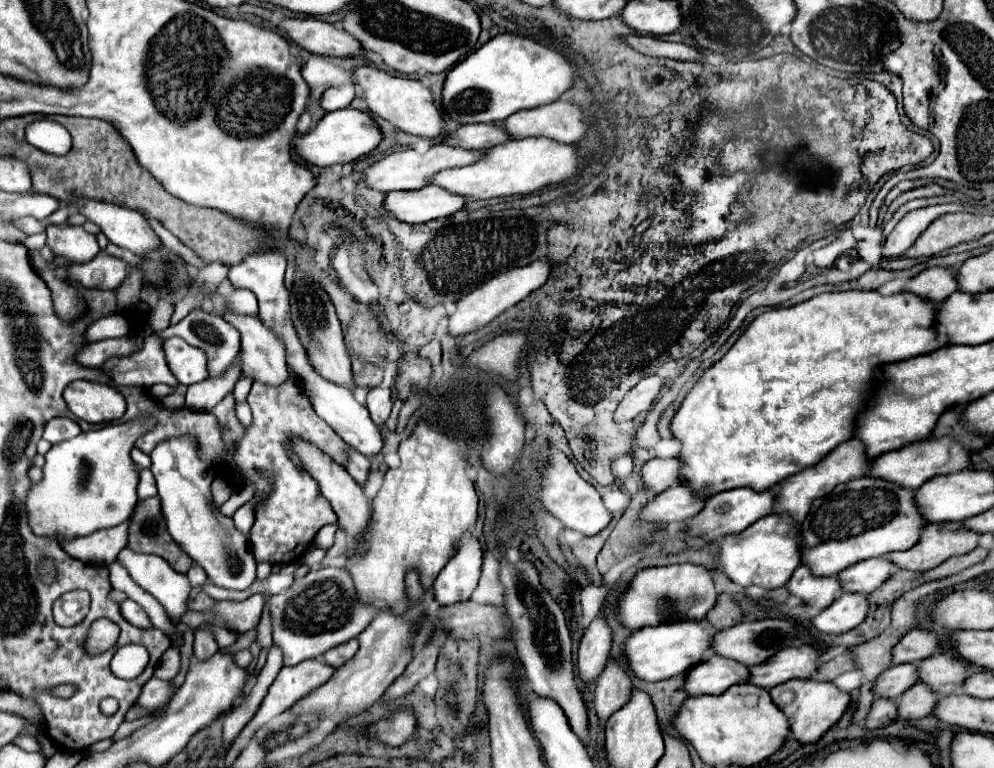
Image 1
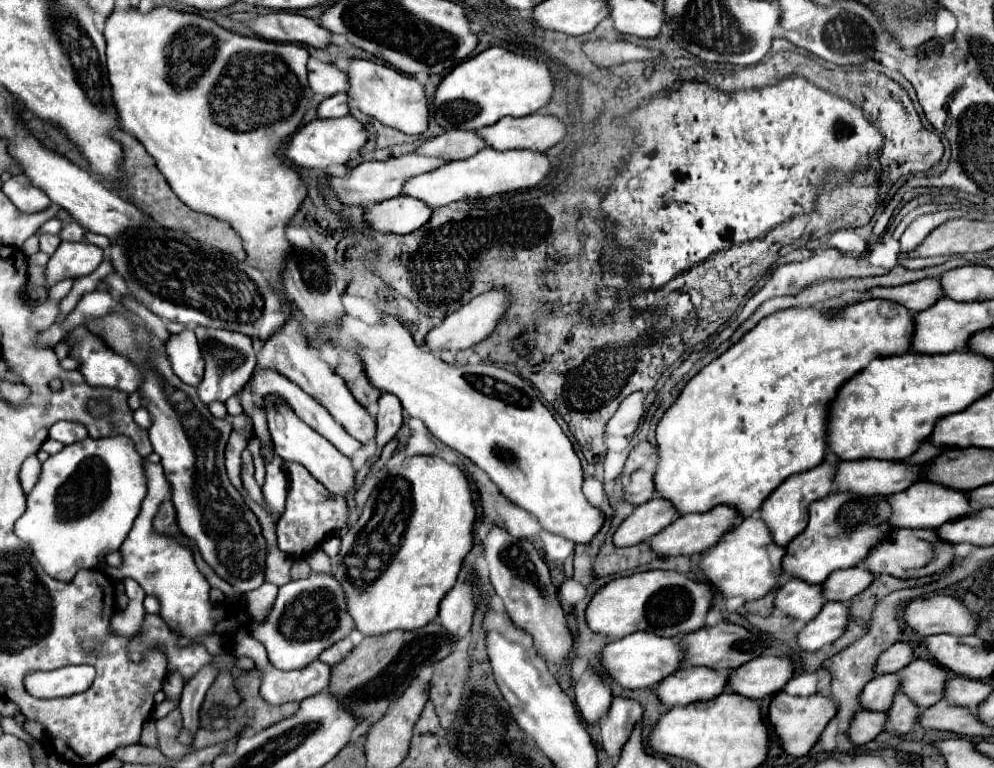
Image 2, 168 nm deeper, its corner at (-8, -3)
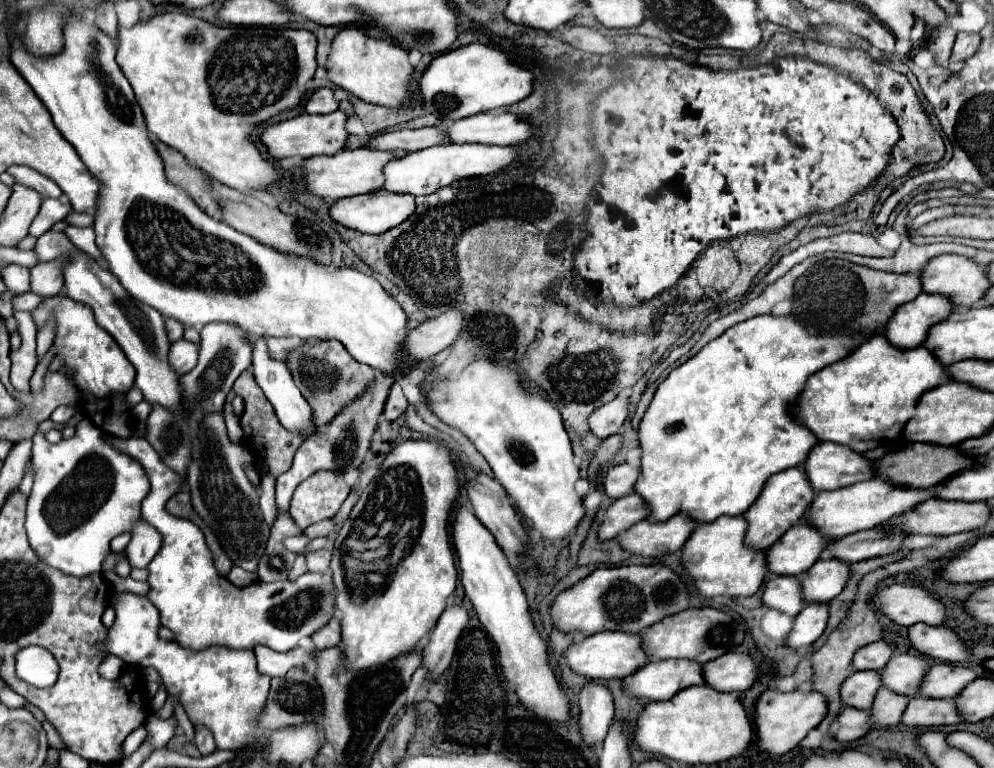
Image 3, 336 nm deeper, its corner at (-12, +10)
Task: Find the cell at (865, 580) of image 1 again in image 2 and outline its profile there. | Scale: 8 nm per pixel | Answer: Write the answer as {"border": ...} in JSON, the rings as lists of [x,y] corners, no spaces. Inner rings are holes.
{"border":[[[862,565],[852,567],[852,569],[842,569],[838,573],[832,573],[828,581],[822,583],[824,597],[828,601],[846,603],[846,601],[852,601],[852,597],[856,597],[864,589],[868,589],[872,581],[874,581],[874,575]]]}

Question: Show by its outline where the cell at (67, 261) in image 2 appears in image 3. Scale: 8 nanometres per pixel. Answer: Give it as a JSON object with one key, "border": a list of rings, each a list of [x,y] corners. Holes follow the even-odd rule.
{"border":[[[54,260],[48,264],[36,264],[30,270],[30,292],[40,296],[56,296],[64,288],[64,278],[60,268],[64,268],[64,260]]]}

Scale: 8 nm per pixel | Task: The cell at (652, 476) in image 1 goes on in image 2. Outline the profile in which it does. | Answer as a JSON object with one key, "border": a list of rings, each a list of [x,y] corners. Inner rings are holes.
{"border":[[[638,469],[636,473],[632,473],[630,483],[624,489],[626,493],[626,501],[630,501],[632,505],[642,505],[646,501],[650,501],[652,497],[656,497],[656,487],[654,487],[654,473]]]}

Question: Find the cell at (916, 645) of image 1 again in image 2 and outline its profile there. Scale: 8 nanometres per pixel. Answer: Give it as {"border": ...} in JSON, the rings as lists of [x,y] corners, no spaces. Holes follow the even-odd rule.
{"border":[[[896,643],[892,645],[888,651],[882,653],[880,661],[878,661],[878,669],[876,673],[898,673],[900,669],[904,669],[910,661],[914,659],[914,649],[910,643]]]}

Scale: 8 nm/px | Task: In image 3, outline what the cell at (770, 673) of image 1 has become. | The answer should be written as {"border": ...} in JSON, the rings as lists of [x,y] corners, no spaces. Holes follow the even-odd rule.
{"border":[[[724,654],[702,664],[704,684],[718,692],[742,692],[754,684],[758,664],[750,654]]]}

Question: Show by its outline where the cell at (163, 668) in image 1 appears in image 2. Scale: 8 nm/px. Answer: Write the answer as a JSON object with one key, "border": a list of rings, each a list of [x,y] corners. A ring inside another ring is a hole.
{"border":[[[170,673],[162,685],[162,691],[166,693],[166,699],[178,699],[184,687],[184,679],[180,673]]]}

